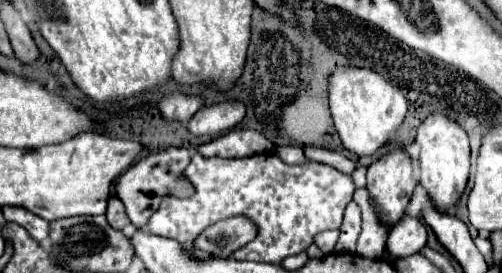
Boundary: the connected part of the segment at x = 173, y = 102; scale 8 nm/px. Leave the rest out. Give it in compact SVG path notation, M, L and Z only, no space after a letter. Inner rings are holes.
M172 95L162 99L160 113L168 121L188 121L198 109L202 107L202 99L196 97L184 97L184 95Z

